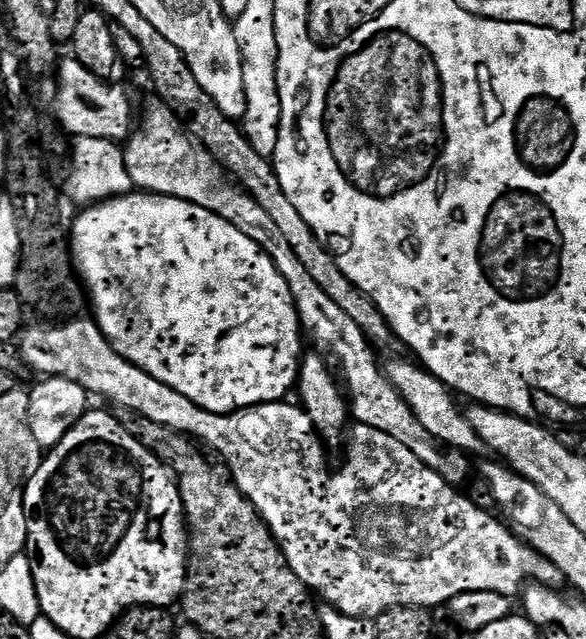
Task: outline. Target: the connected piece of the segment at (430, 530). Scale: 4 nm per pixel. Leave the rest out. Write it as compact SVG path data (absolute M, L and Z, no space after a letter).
M77 318L67 322L40 322L37 323L37 328L30 329L31 327L29 327L18 340L18 351L23 363L27 367L29 364L34 371L41 372L39 374L41 377L61 376L67 380L73 380L75 384L83 386L93 397L101 396L102 399L117 404L117 409L125 412L137 412L146 418L150 418L152 422L158 422L162 426L170 426L174 430L184 432L187 436L199 440L211 451L217 452L231 468L236 484L244 491L248 501L256 507L262 519L268 523L268 527L275 534L281 550L284 551L286 562L290 562L294 574L298 574L301 582L315 593L321 601L324 599L323 603L325 605L335 608L337 612L347 616L375 618L381 616L386 610L401 606L436 610L439 604L447 605L458 594L466 594L470 590L490 590L503 596L515 597L529 582L544 583L549 586L556 586L559 585L559 581L561 582L562 575L558 566L551 564L545 556L540 555L535 548L525 543L503 519L500 521L495 520L492 516L487 516L474 501L467 500L460 493L460 490L457 490L451 484L447 484L434 469L423 464L409 448L402 446L402 442L398 442L398 438L390 438L390 434L382 434L382 430L374 430L374 426L369 424L356 424L346 440L348 461L345 462L344 469L341 472L331 472L328 469L328 456L324 453L324 448L326 449L325 441L321 440L319 432L312 424L312 419L308 417L308 413L304 411L303 407L297 406L295 403L292 405L288 404L289 402L277 402L274 404L256 404L253 408L241 408L239 412L229 412L227 414L202 410L202 406L190 402L190 398L186 398L186 394L178 394L178 390L170 390L170 386L166 386L166 382L158 382L158 378L146 374L146 370L142 370L131 364L126 358L122 358L122 354L118 354L112 348L112 343L104 337L95 319L84 319Z

